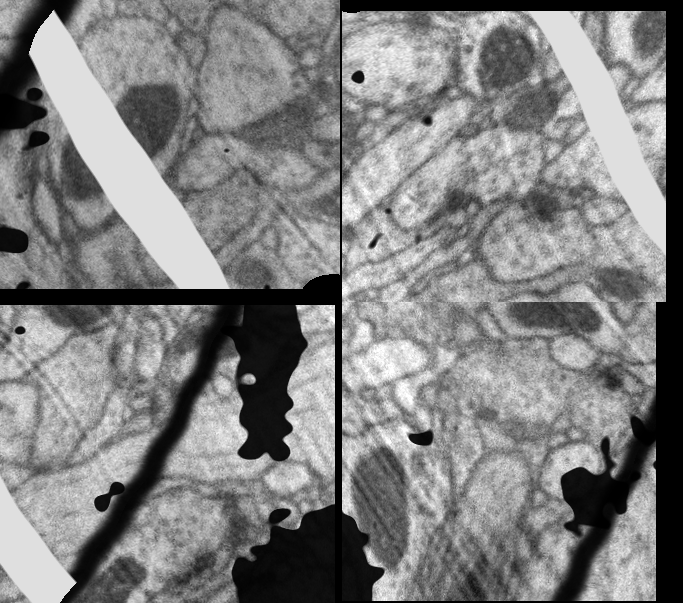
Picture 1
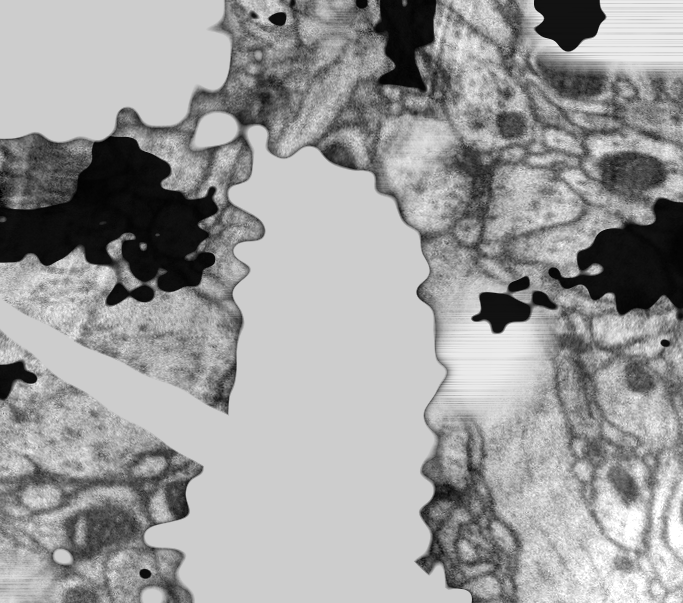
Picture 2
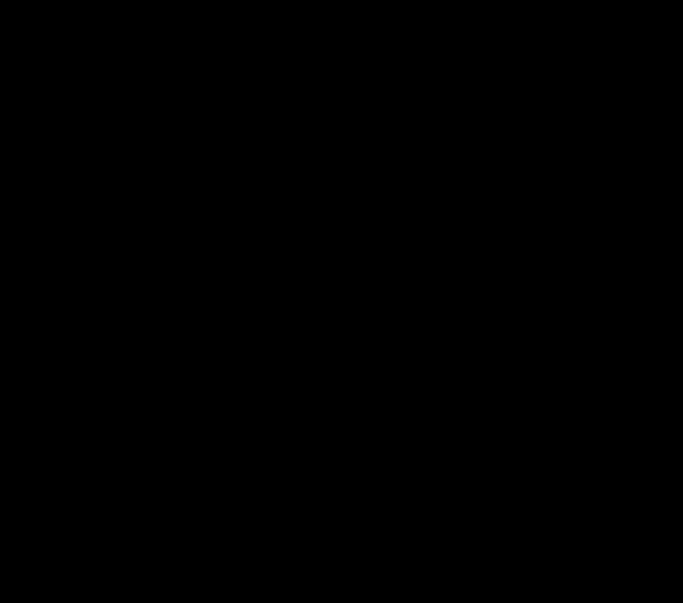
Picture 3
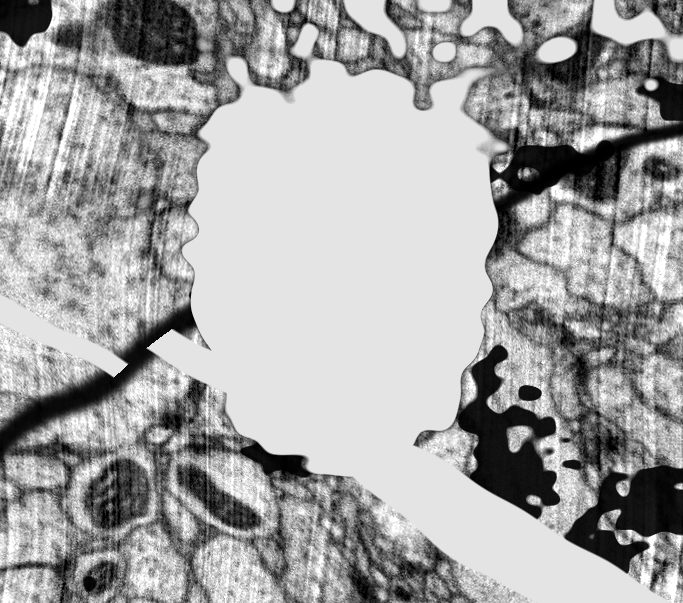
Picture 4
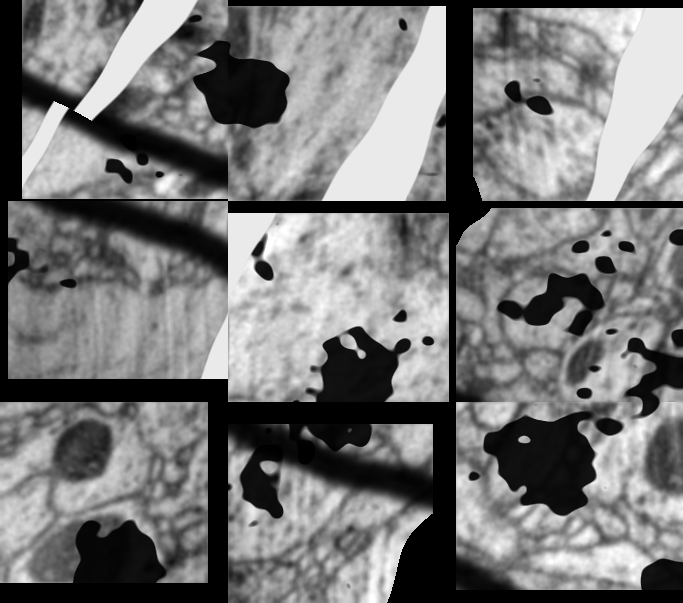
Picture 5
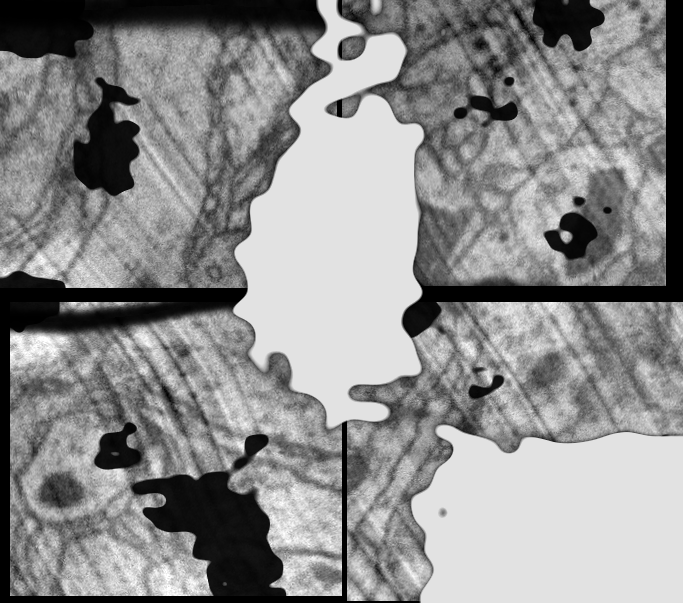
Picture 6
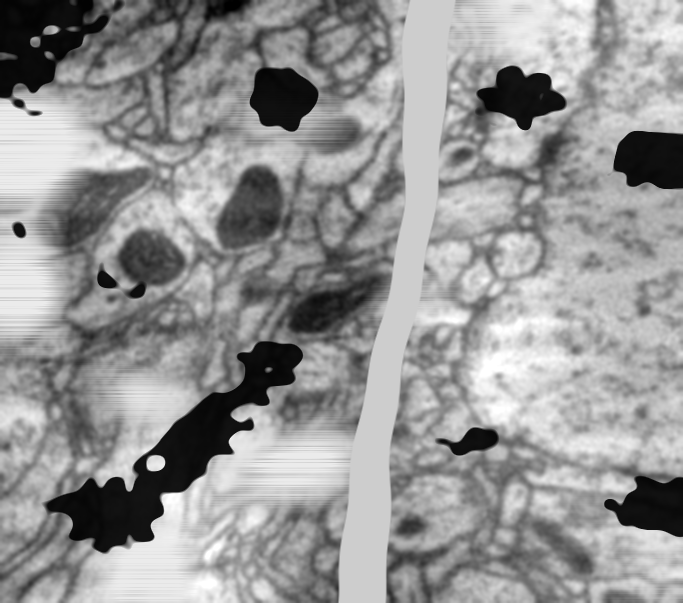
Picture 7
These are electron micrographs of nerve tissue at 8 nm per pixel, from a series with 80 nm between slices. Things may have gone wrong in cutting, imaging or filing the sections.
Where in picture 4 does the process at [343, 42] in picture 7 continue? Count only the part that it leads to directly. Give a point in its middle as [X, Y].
[313, 4]

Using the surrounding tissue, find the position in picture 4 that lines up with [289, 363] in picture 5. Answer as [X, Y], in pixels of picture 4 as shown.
[111, 224]

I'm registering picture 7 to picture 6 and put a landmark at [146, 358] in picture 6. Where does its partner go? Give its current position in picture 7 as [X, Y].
[490, 409]

